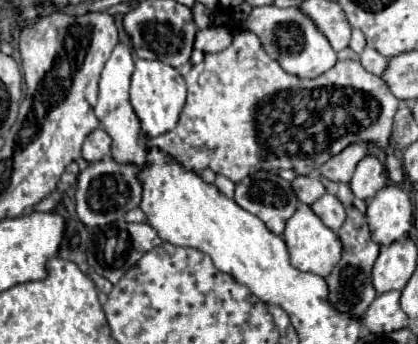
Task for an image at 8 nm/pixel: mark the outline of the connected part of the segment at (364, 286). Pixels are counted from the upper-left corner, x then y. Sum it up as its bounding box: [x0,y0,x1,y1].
[327,205,379,317]

